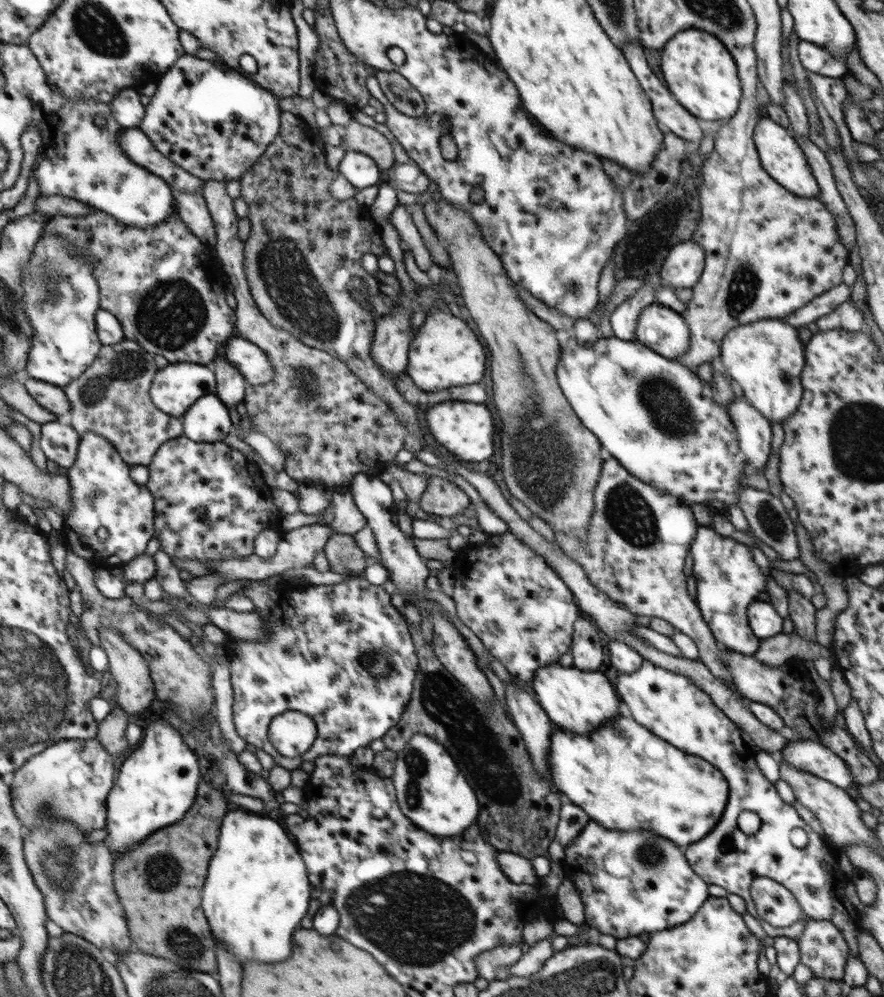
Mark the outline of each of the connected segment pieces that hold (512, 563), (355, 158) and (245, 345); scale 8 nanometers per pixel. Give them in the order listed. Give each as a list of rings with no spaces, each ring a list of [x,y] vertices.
[[[505,532],[489,535],[480,545],[469,545],[463,554],[457,553],[454,569],[451,598],[456,604],[458,618],[513,677],[531,684],[539,668],[557,662],[571,648],[573,624],[583,615],[582,610],[561,576],[517,536]]]
[[[348,150],[339,165],[339,172],[357,190],[362,190],[378,184],[381,169],[371,156]]]
[[[242,337],[224,344],[224,359],[243,374],[248,386],[268,384],[274,378],[274,367],[260,346]]]

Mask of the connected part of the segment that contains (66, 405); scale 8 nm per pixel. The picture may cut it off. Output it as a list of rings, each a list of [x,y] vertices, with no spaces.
[[[27,376],[23,383],[28,394],[42,407],[60,416],[70,412],[71,400],[62,387]]]

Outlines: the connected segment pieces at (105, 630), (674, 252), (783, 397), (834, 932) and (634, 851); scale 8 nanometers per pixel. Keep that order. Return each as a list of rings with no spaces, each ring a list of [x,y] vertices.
[[[104,626],[99,628],[101,647],[106,651],[109,667],[108,673],[111,676],[112,684],[115,686],[115,698],[117,706],[121,706],[130,715],[144,712],[150,702],[154,700],[154,687],[150,678],[151,670],[148,670],[147,659],[139,649],[127,640],[124,633],[119,629]]]
[[[684,241],[670,250],[659,273],[662,285],[674,290],[691,289],[701,277],[705,267],[705,252],[700,244],[694,241]]]
[[[780,319],[736,326],[724,336],[719,358],[726,372],[744,391],[744,397],[771,424],[781,424],[796,412],[803,396],[800,380],[805,365],[805,346],[800,342],[796,328]]]
[[[806,917],[803,931],[797,941],[802,964],[810,968],[813,976],[842,981],[849,946],[841,930],[832,921]]]
[[[590,820],[582,833],[564,848],[564,875],[577,887],[584,905],[585,923],[597,928],[600,934],[612,935],[617,940],[641,933],[656,933],[684,924],[709,897],[708,883],[700,879],[690,867],[683,852],[666,838],[652,838],[650,831],[616,831]]]

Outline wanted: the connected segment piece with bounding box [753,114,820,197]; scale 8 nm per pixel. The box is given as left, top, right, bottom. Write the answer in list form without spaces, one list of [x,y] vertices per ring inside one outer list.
[[[763,114],[753,130],[753,139],[763,169],[780,186],[788,189],[788,192],[794,192],[796,196],[819,196],[819,184],[814,178],[812,169],[806,156],[804,156],[801,146],[795,141],[789,129],[776,124],[767,115]]]

